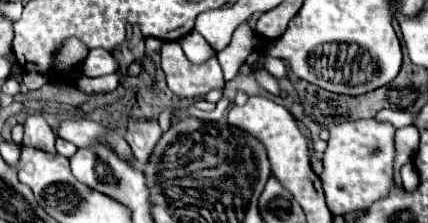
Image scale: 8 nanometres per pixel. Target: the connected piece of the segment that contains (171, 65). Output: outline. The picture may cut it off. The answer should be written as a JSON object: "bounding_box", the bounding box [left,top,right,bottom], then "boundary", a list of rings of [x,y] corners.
{"bounding_box":[161,42,225,98],"boundary":[[[165,42],[161,48],[161,68],[167,76],[167,86],[169,90],[179,96],[179,98],[203,98],[205,94],[209,94],[211,90],[223,90],[225,88],[225,80],[223,80],[223,72],[221,66],[217,62],[217,58],[207,60],[205,64],[189,64],[189,60],[183,56],[181,46],[177,42]]]}

